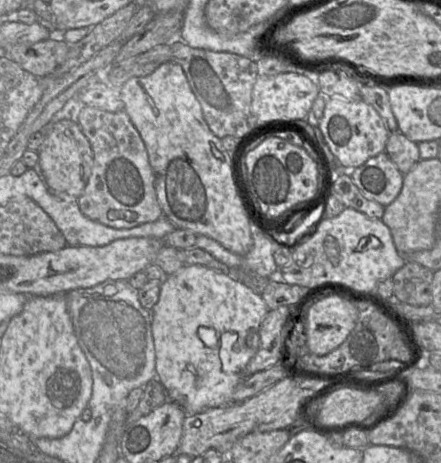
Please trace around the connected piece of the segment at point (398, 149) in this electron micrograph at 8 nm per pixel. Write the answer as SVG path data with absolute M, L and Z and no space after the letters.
M399 131L390 132L385 152L404 175L421 160L418 143L409 140Z

